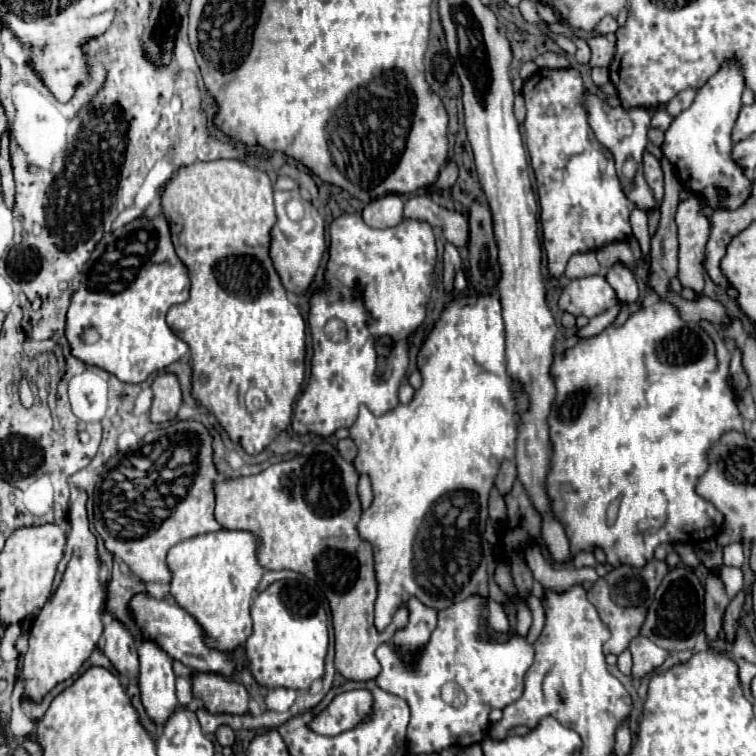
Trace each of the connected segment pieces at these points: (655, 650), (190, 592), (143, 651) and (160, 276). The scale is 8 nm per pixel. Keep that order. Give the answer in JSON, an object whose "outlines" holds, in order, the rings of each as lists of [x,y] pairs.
{"outlines":[[[[642,635],[630,643],[630,653],[634,661],[632,677],[638,677],[638,679],[658,669],[668,657],[668,651],[664,651],[662,647],[656,647],[656,643],[652,643],[650,639],[644,639]]],[[[228,529],[196,535],[172,547],[166,565],[172,571],[170,595],[200,623],[206,645],[224,653],[244,645],[252,633],[250,605],[266,571],[256,559],[256,537],[248,531]]],[[[142,641],[138,647],[140,657],[140,699],[146,713],[156,725],[164,725],[178,709],[172,659],[152,641]]],[[[140,217],[122,229],[116,231],[118,243],[112,251],[106,251],[100,259],[94,259],[84,269],[84,277],[80,287],[74,291],[68,319],[66,319],[66,339],[70,343],[72,355],[86,365],[96,365],[110,375],[114,375],[120,383],[142,383],[154,371],[166,369],[170,363],[178,361],[182,355],[188,353],[188,345],[178,339],[166,323],[166,313],[172,305],[184,303],[188,299],[190,281],[186,267],[178,259],[172,239],[168,221],[158,217]]]]}

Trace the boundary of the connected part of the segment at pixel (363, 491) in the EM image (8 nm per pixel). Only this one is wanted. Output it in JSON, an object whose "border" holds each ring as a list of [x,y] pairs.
{"border":[[[360,477],[360,481],[358,481],[358,497],[360,497],[362,509],[368,509],[370,503],[372,503],[372,485],[368,483],[368,477]]]}

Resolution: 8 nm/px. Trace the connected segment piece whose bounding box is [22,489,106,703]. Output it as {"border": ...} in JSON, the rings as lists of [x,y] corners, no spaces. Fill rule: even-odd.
{"border":[[[80,489],[78,499],[70,503],[68,511],[70,533],[68,545],[72,545],[74,555],[68,561],[62,583],[46,601],[38,613],[28,641],[28,651],[22,661],[22,679],[24,679],[24,697],[40,703],[44,695],[58,683],[70,679],[82,663],[96,649],[96,643],[102,635],[102,607],[104,607],[104,585],[98,577],[98,551],[96,537],[90,533],[86,517],[86,493]]]}

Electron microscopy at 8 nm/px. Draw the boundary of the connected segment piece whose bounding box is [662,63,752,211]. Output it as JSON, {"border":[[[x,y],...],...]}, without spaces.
{"border":[[[726,63],[698,93],[694,103],[674,117],[666,131],[662,153],[674,165],[682,185],[694,193],[706,197],[712,209],[728,207],[738,209],[752,191],[752,181],[746,177],[744,169],[732,159],[732,127],[736,123],[738,111],[742,107],[740,97],[744,91],[742,71],[736,63]]]}

